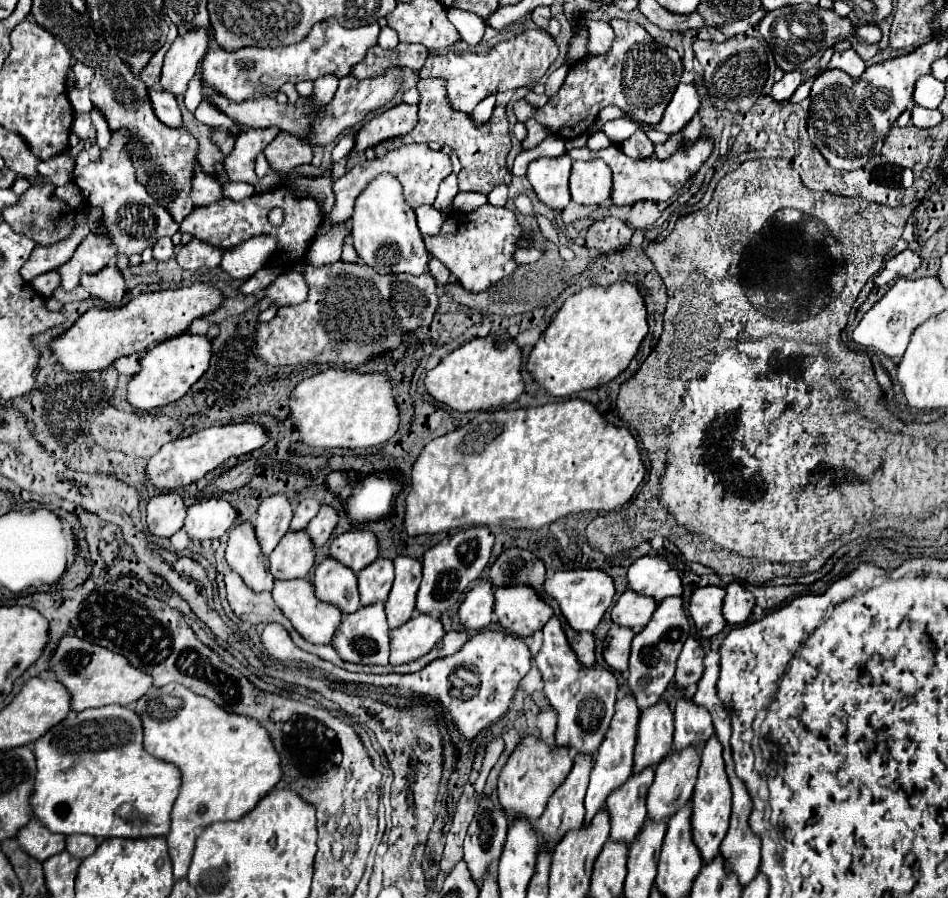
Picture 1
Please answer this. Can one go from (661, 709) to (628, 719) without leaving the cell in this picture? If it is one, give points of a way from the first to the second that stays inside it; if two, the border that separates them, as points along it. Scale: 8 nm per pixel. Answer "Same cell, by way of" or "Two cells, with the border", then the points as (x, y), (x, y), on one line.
Two cells, with the border (633, 772), (633, 756), (635, 746), (637, 743), (637, 728), (641, 717), (641, 711)

